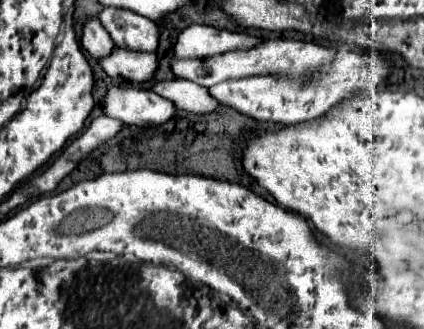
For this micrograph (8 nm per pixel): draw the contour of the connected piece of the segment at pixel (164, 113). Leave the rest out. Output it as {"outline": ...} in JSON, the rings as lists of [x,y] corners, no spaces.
{"outline":[[[111,87],[103,103],[109,117],[137,127],[163,125],[177,113],[175,103],[169,99],[137,87]]]}

